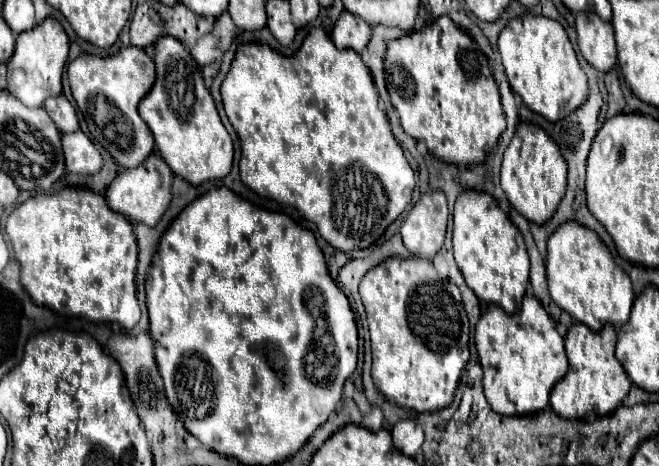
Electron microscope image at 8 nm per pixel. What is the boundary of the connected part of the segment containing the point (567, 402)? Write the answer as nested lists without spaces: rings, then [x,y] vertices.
[[[572,324],[572,326],[570,326],[570,330],[568,330],[568,334],[566,334],[566,354],[568,354],[568,360],[570,360],[570,370],[568,370],[566,376],[554,386],[554,390],[552,390],[552,394],[550,394],[550,406],[552,406],[552,410],[554,410],[560,418],[566,418],[566,420],[570,420],[570,418],[586,418],[590,412],[604,416],[604,414],[614,412],[614,410],[624,402],[624,398],[626,398],[628,392],[630,392],[632,382],[630,382],[628,374],[624,372],[622,364],[616,360],[614,348],[616,348],[616,330],[614,330],[612,324],[606,324],[606,326],[604,326],[602,330],[598,330],[598,332],[590,330],[590,328],[584,326],[584,324]]]

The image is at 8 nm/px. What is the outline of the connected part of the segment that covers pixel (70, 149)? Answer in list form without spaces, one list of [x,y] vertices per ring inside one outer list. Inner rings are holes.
[[[82,130],[62,134],[62,140],[64,140],[64,156],[68,172],[92,176],[102,168],[102,156],[98,148],[90,142],[90,138]]]

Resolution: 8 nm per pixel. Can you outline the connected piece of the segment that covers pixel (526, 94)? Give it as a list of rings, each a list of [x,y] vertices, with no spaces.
[[[522,16],[500,32],[498,52],[512,90],[546,120],[562,120],[588,100],[588,80],[578,64],[572,42],[560,22],[544,16]]]

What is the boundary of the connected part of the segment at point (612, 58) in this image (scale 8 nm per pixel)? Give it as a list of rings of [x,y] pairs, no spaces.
[[[582,12],[576,16],[576,32],[578,48],[586,62],[598,72],[610,72],[618,62],[612,24],[600,20],[592,12]]]

